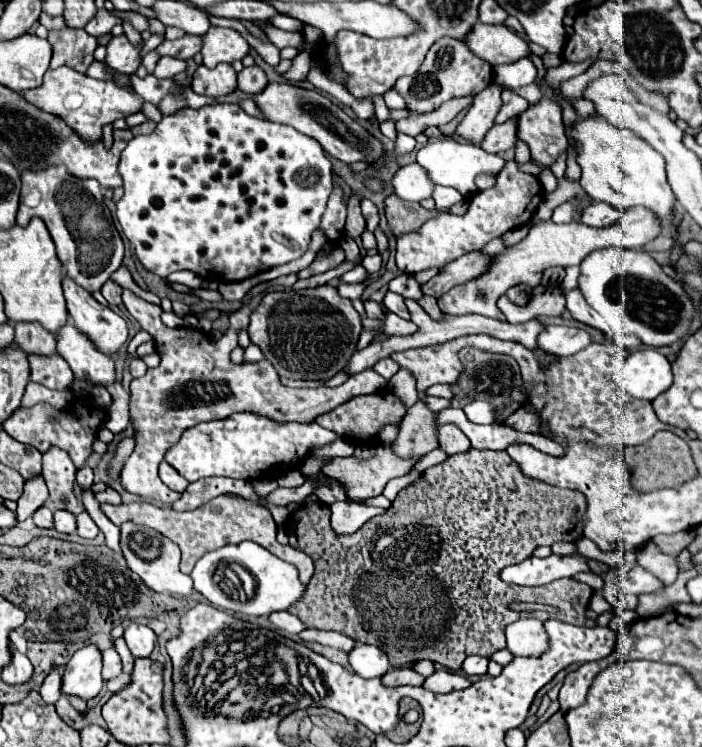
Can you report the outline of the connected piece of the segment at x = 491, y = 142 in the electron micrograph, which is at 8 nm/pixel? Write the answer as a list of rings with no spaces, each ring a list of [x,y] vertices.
[[[516,116],[506,120],[504,124],[496,124],[488,130],[488,134],[482,140],[482,148],[486,152],[498,154],[504,150],[510,150],[516,146]]]

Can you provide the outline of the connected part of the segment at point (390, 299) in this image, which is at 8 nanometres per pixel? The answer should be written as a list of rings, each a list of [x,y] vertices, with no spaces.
[[[386,292],[386,296],[384,296],[384,306],[390,310],[390,312],[394,312],[394,314],[398,314],[400,318],[406,318],[406,320],[410,320],[410,316],[408,316],[408,310],[406,310],[406,304],[404,303],[405,299],[402,298],[399,294],[394,294],[394,292]]]

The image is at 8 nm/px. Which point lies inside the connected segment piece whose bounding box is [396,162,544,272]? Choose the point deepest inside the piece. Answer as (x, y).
(512, 200)

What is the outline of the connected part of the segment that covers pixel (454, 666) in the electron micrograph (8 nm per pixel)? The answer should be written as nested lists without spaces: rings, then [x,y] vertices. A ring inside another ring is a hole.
[[[478,448],[448,456],[442,464],[424,470],[416,482],[400,490],[384,514],[370,518],[358,532],[348,536],[336,536],[332,532],[322,502],[300,504],[286,520],[286,528],[290,538],[296,538],[292,546],[308,554],[316,570],[304,590],[304,598],[300,598],[296,606],[290,606],[288,612],[296,614],[306,628],[334,630],[356,642],[378,646],[388,654],[390,668],[430,660],[448,670],[458,670],[470,654],[490,658],[496,650],[506,648],[504,630],[508,624],[526,616],[540,620],[550,618],[550,614],[544,612],[514,612],[510,608],[512,602],[552,604],[560,608],[560,614],[554,616],[562,622],[594,626],[594,622],[584,616],[594,592],[588,584],[568,578],[550,582],[548,586],[524,588],[506,584],[498,576],[502,568],[530,558],[538,546],[552,546],[558,540],[576,542],[582,536],[584,512],[586,498],[578,490],[548,486],[546,482],[526,476],[506,450]]]

